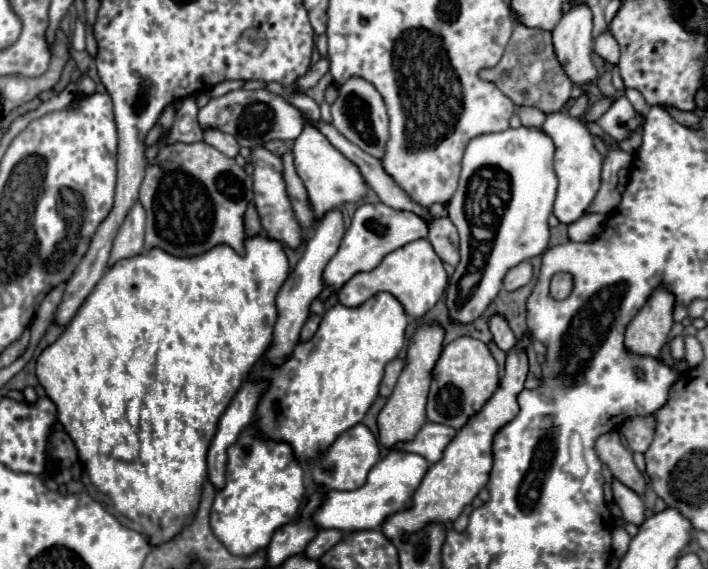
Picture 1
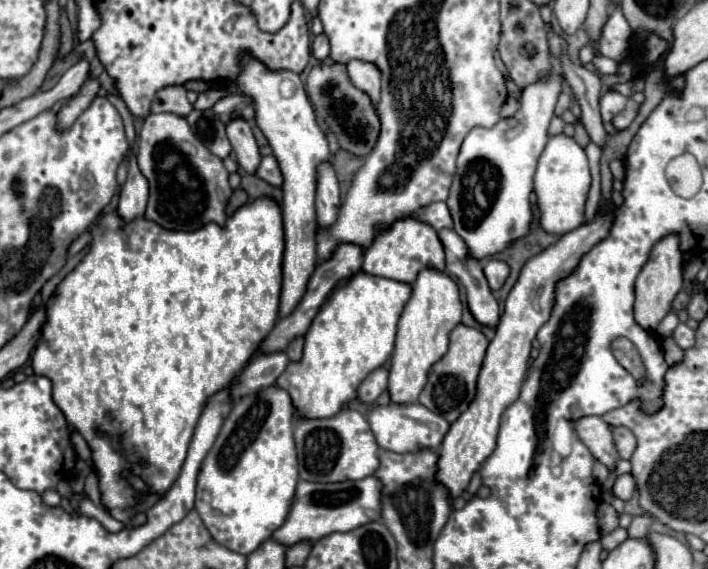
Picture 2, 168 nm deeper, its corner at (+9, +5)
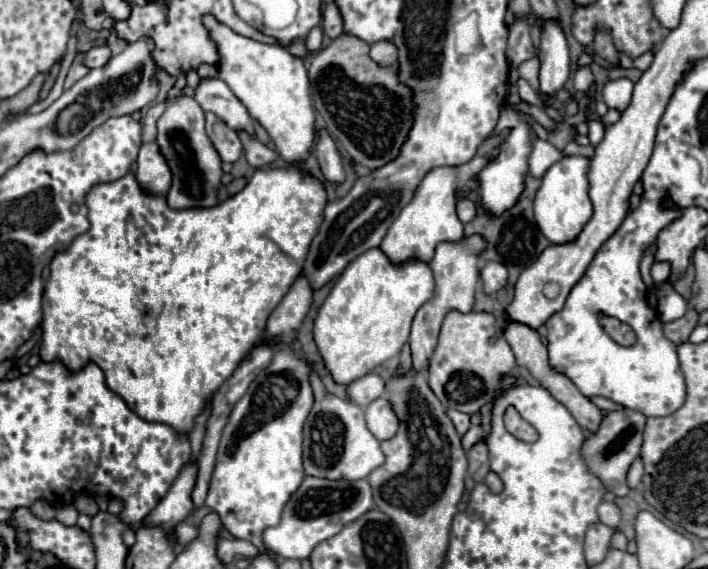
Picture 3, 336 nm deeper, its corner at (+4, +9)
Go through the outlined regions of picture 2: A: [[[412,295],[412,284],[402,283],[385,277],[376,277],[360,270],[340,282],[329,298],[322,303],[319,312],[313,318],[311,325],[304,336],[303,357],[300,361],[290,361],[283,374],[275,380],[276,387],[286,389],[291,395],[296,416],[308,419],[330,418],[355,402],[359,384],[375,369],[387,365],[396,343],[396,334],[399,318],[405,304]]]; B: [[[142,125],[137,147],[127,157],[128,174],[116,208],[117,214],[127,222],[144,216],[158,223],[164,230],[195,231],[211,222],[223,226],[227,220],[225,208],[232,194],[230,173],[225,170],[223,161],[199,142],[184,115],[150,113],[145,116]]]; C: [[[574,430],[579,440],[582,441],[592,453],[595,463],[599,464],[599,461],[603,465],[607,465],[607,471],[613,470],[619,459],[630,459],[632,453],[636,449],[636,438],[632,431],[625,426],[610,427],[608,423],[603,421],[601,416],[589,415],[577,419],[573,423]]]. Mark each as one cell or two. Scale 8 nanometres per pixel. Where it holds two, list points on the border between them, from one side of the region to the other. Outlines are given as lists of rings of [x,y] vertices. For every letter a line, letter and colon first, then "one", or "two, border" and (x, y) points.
A: one
B: two, border (134, 149), (138, 169), (148, 183), (144, 215)
C: two, border (612, 428), (610, 430), (613, 443), (619, 458)

